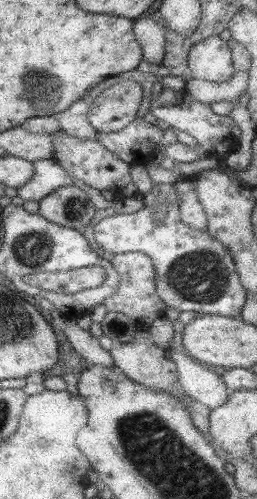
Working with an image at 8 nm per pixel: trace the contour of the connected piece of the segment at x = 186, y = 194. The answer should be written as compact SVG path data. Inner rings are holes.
M194 177L185 179L183 182L175 183L175 191L182 200L179 206L180 219L185 225L200 230L206 233L207 230L207 215L205 215L204 208L199 203L197 192L195 192Z

